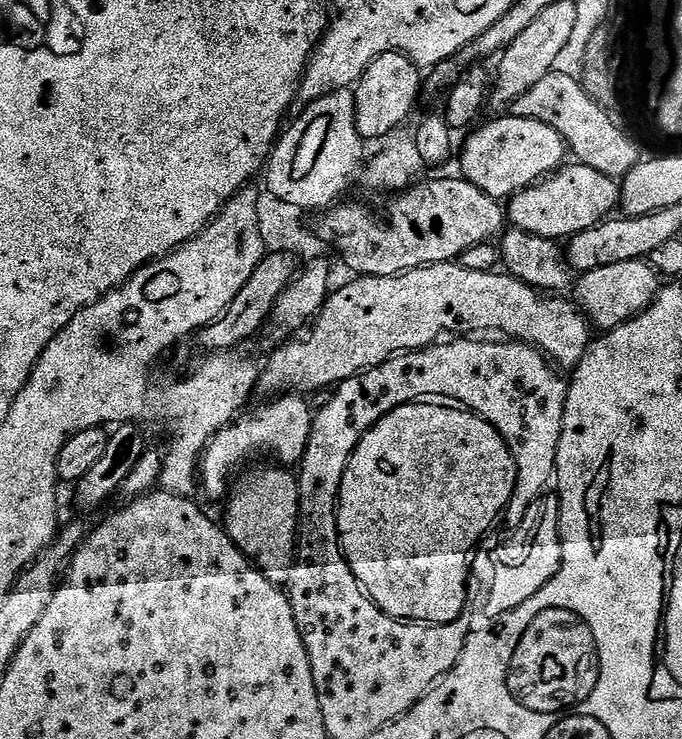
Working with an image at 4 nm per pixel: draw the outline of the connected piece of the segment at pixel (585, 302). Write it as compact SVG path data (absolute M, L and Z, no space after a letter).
M648 260L614 262L614 266L602 266L583 273L574 285L574 300L597 329L607 330L622 326L639 312L645 312L656 301L661 287L662 277Z

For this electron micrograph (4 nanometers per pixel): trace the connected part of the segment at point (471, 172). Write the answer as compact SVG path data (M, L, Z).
M511 114L497 116L500 116L497 120L492 120L489 124L481 123L471 133L473 136L465 142L464 149L461 152L459 149L458 160L460 156L463 179L478 186L478 190L482 190L490 198L503 201L526 190L544 177L551 176L565 163L566 145L562 134L546 126L546 122Z

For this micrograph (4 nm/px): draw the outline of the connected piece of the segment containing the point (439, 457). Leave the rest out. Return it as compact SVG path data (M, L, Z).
M404 408L404 412L396 412L396 416L388 416L388 420L384 420L376 432L368 432L358 442L346 466L346 474L342 474L340 502L336 505L343 549L351 559L360 587L387 616L393 616L395 620L418 624L449 624L465 615L472 551L479 546L480 539L491 530L496 519L499 516L501 519L505 513L516 489L517 479L516 471L512 469L512 460L508 460L508 452L504 452L504 444L496 440L496 432L492 432L488 424L480 424L480 420L472 420L472 416L460 416L460 412L444 412L444 408Z

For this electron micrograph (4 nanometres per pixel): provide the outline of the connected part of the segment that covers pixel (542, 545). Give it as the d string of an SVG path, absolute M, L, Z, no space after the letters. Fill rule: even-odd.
M545 494L537 498L526 510L522 522L516 528L511 529L509 538L505 544L496 548L492 556L492 589L488 592L488 601L484 604L484 612L488 618L495 618L522 606L526 598L534 598L554 574L558 574L562 562L562 546L560 545L560 497L556 494Z

